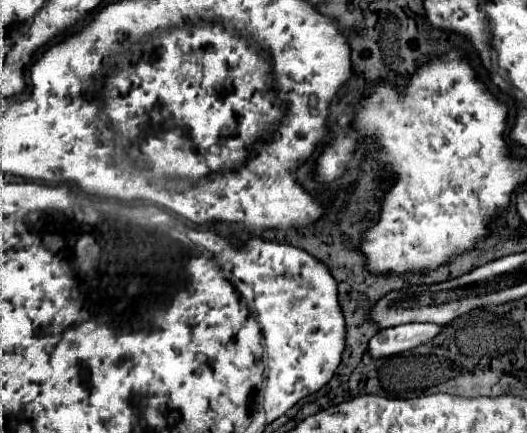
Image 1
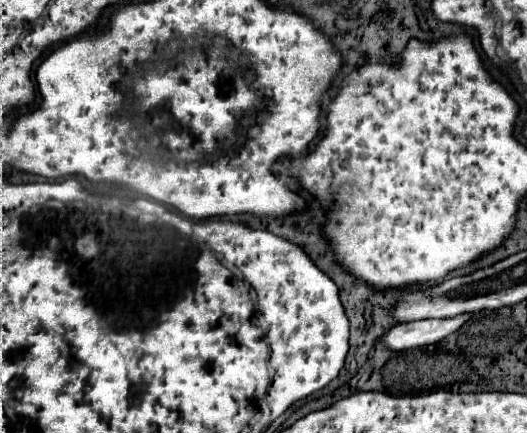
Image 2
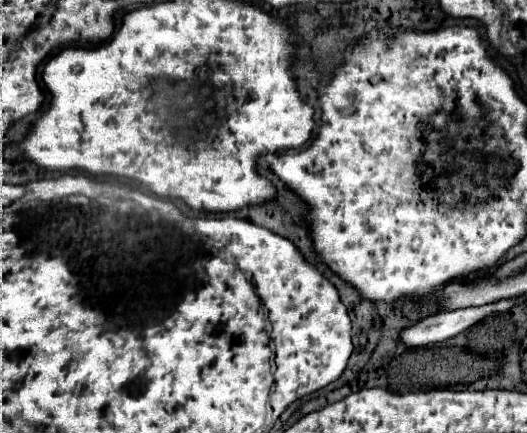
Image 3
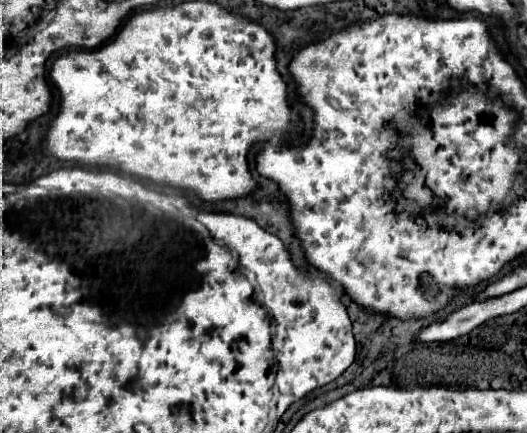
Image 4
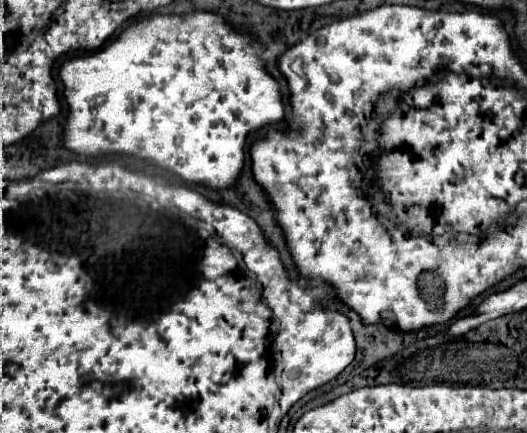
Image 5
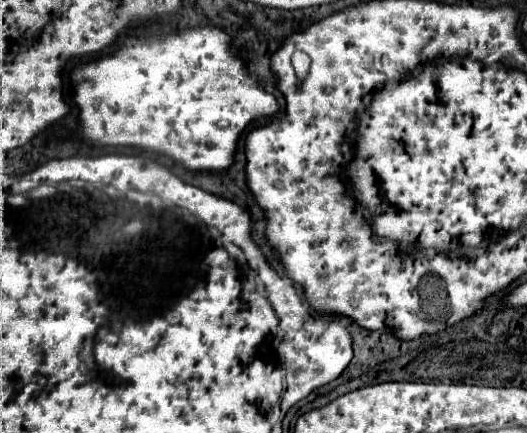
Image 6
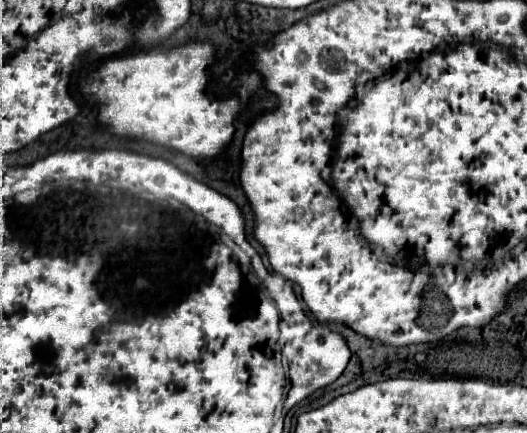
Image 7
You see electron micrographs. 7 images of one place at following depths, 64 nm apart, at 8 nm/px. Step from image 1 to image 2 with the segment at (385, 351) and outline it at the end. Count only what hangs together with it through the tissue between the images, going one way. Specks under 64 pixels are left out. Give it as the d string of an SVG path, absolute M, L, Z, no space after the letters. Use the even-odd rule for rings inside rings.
M470 312L458 314L454 318L426 318L426 320L414 320L394 326L382 336L382 342L392 350L408 350L418 346L428 346L444 340L458 328L462 328L470 320Z

